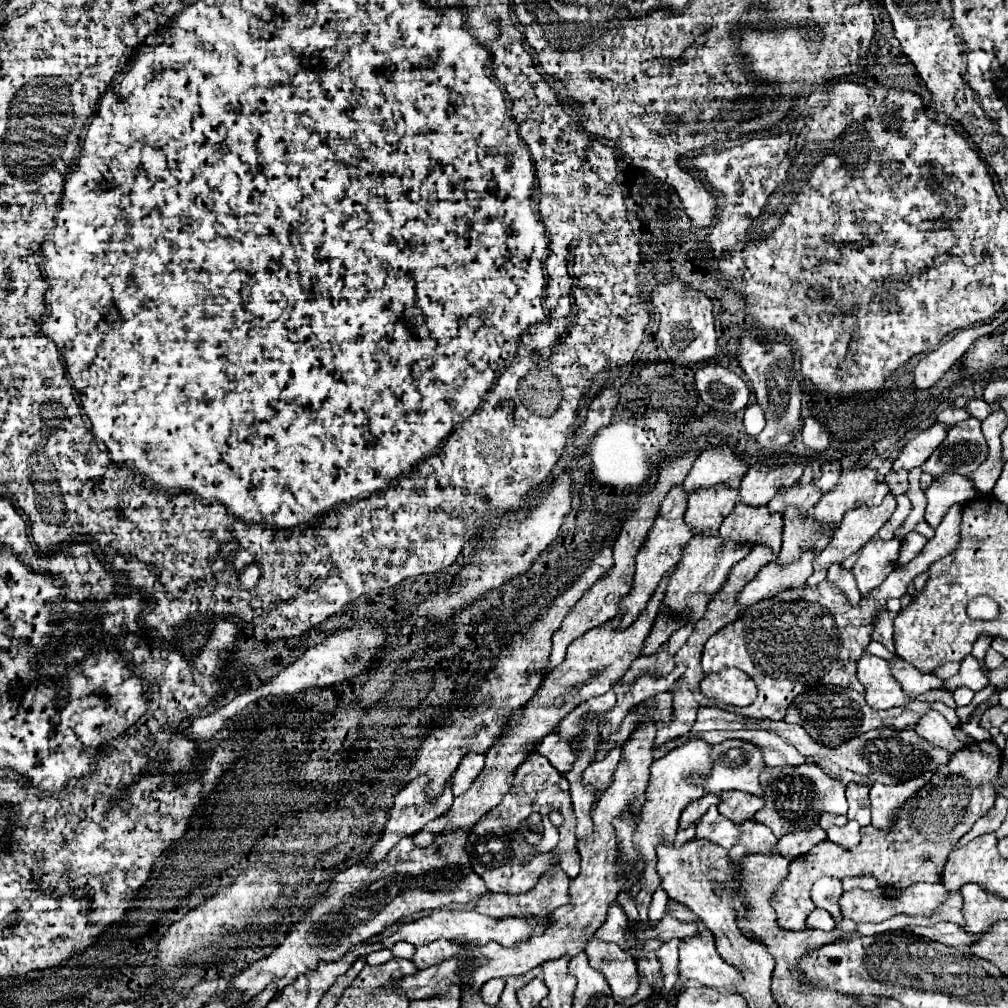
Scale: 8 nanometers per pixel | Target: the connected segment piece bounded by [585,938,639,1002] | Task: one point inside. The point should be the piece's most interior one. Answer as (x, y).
(619, 970)

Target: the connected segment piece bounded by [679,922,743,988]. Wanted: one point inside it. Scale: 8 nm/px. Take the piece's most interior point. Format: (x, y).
(698, 960)

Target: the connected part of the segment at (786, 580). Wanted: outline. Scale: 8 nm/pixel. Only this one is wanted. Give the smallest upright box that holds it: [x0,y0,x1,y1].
[737,550,815,608]

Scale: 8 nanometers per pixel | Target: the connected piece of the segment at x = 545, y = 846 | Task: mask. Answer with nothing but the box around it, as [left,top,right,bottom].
[536,815,559,853]

